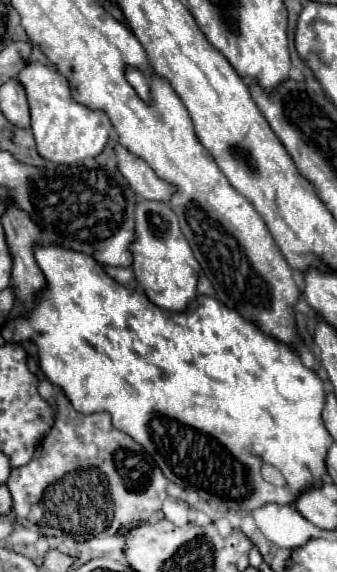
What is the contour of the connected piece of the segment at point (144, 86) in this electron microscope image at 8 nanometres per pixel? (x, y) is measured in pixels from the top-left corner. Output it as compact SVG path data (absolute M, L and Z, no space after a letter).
M129 68L129 70L127 70L127 80L129 80L129 84L137 90L137 94L139 94L143 100L149 100L149 82L147 82L147 78L145 78L139 70Z

